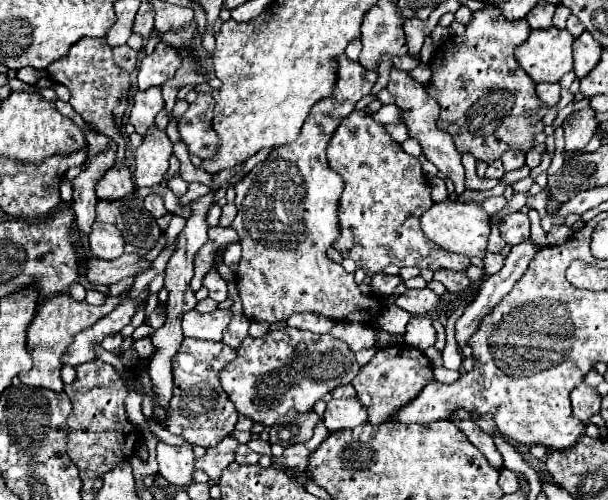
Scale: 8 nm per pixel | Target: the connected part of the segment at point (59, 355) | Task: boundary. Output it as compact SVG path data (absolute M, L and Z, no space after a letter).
M67 293L65 295L57 295L57 299L43 299L39 303L39 309L33 317L33 321L27 327L27 353L33 359L33 367L27 373L21 373L19 379L23 385L31 385L31 387L45 387L51 391L63 391L63 381L61 381L61 367L63 367L63 355L67 351L67 347L73 343L75 335L85 331L87 327L91 327L93 323L97 323L101 317L109 315L117 305L121 303L121 295L113 295L107 299L105 305L95 307L89 303L79 303L75 299L71 299Z

